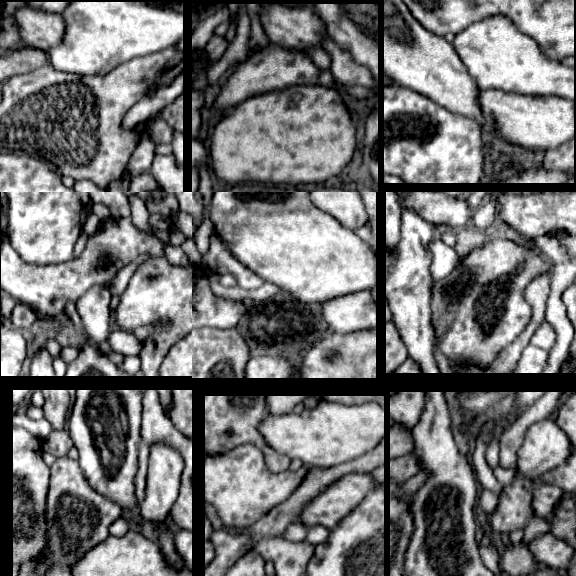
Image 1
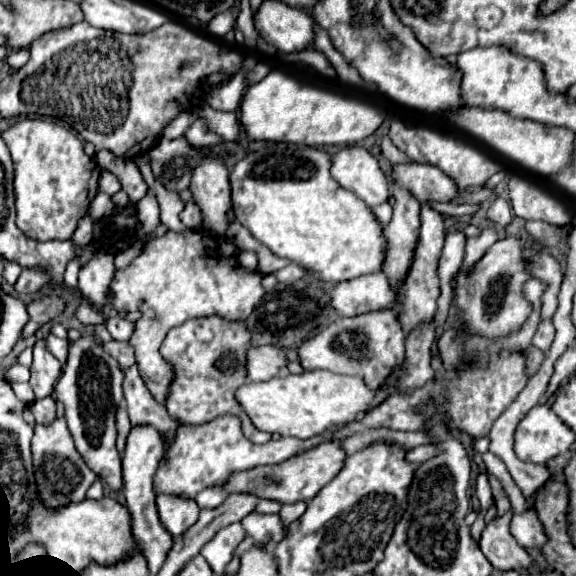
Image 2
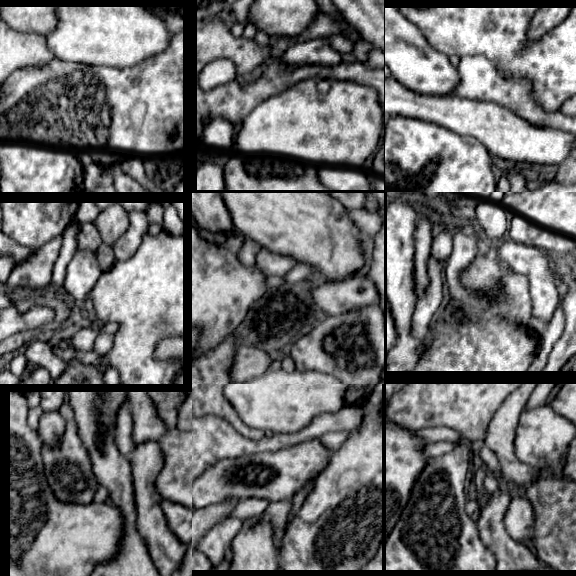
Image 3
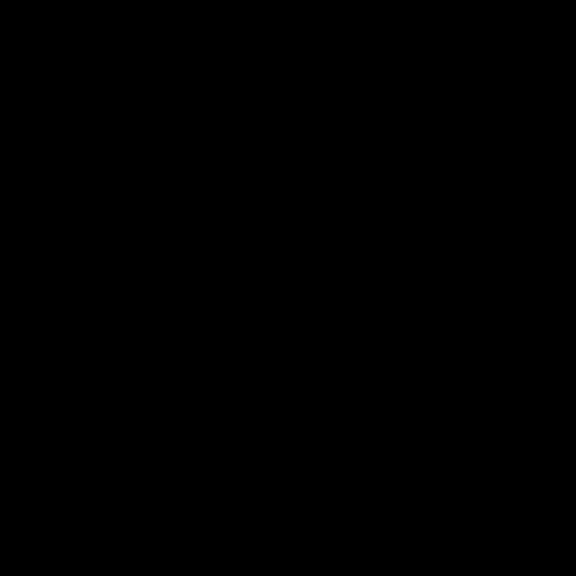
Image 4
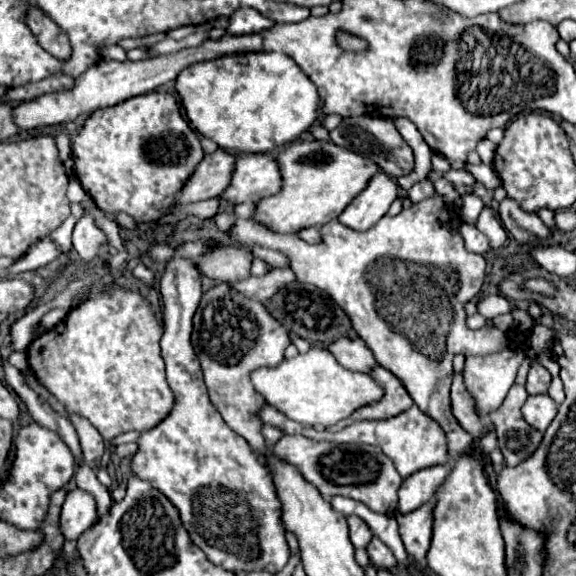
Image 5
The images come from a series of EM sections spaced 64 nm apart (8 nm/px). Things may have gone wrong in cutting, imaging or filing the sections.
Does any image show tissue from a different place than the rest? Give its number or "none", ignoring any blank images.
none

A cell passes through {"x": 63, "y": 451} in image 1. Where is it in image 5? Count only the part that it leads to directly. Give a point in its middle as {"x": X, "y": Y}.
{"x": 539, "y": 411}

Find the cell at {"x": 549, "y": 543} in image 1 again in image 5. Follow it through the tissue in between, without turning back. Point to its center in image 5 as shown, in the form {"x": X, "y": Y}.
{"x": 79, "y": 513}

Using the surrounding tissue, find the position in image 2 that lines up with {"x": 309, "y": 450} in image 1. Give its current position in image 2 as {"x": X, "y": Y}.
{"x": 295, "y": 420}

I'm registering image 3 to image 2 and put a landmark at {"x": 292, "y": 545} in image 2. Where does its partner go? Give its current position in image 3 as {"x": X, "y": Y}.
{"x": 287, "y": 540}

